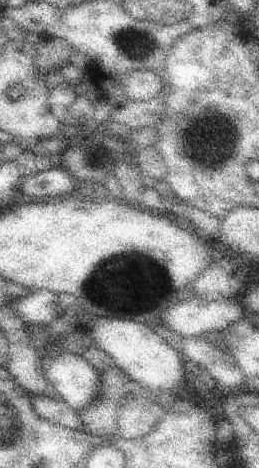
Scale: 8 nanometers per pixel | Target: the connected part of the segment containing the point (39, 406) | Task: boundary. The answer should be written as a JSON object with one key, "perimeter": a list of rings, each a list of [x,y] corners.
{"perimeter":[[[28,394],[33,409],[44,420],[70,427],[75,431],[84,431],[77,410],[73,409],[66,401],[63,401],[61,396],[51,399],[47,395]]]}

